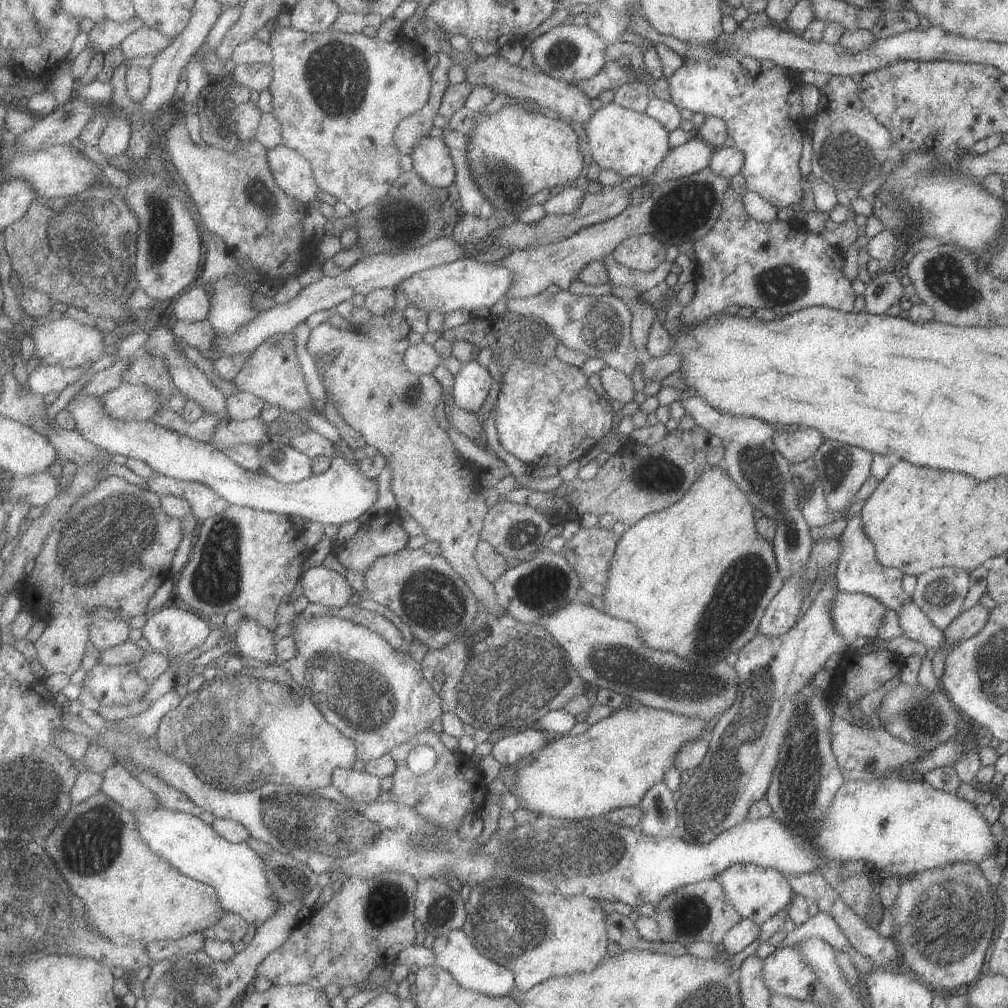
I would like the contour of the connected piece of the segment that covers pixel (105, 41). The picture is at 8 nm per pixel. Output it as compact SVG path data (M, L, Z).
M139 18L137 23L117 24L113 20L102 22L102 24L93 24L90 28L90 39L94 40L98 51L103 53L110 52L118 48L132 33L144 26Z

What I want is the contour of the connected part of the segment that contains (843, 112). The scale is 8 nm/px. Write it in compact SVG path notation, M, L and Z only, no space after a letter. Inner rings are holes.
M833 75L820 89L819 109L808 128L813 138L812 174L836 190L857 192L882 172L888 157L892 135L862 102L862 86L858 79Z

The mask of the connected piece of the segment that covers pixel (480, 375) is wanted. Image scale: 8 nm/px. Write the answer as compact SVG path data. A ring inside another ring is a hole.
M472 360L462 364L461 371L456 375L455 398L460 408L478 414L486 404L496 379L487 366Z

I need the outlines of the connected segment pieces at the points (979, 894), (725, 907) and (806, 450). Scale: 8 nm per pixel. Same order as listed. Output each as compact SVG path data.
M976 863L942 865L905 878L898 898L891 906L891 938L903 967L932 990L973 984L981 975L985 952L994 930L1002 924L1000 898Z
M712 878L681 886L656 902L656 922L666 942L692 944L692 942L721 943L733 926L742 922L742 916L726 900L720 879Z
M801 427L800 430L795 432L775 429L772 440L776 450L790 464L798 464L804 462L807 458L813 457L822 446L825 438L815 428Z

